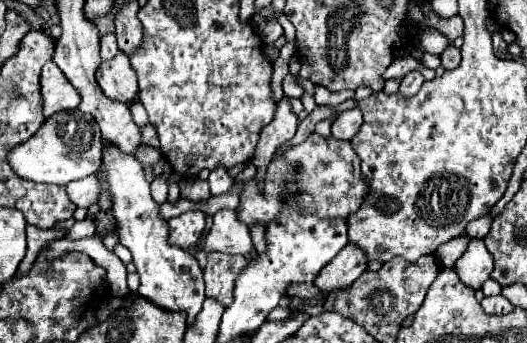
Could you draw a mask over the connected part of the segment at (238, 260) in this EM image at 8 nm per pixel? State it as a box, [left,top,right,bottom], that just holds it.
[204,251,248,307]

